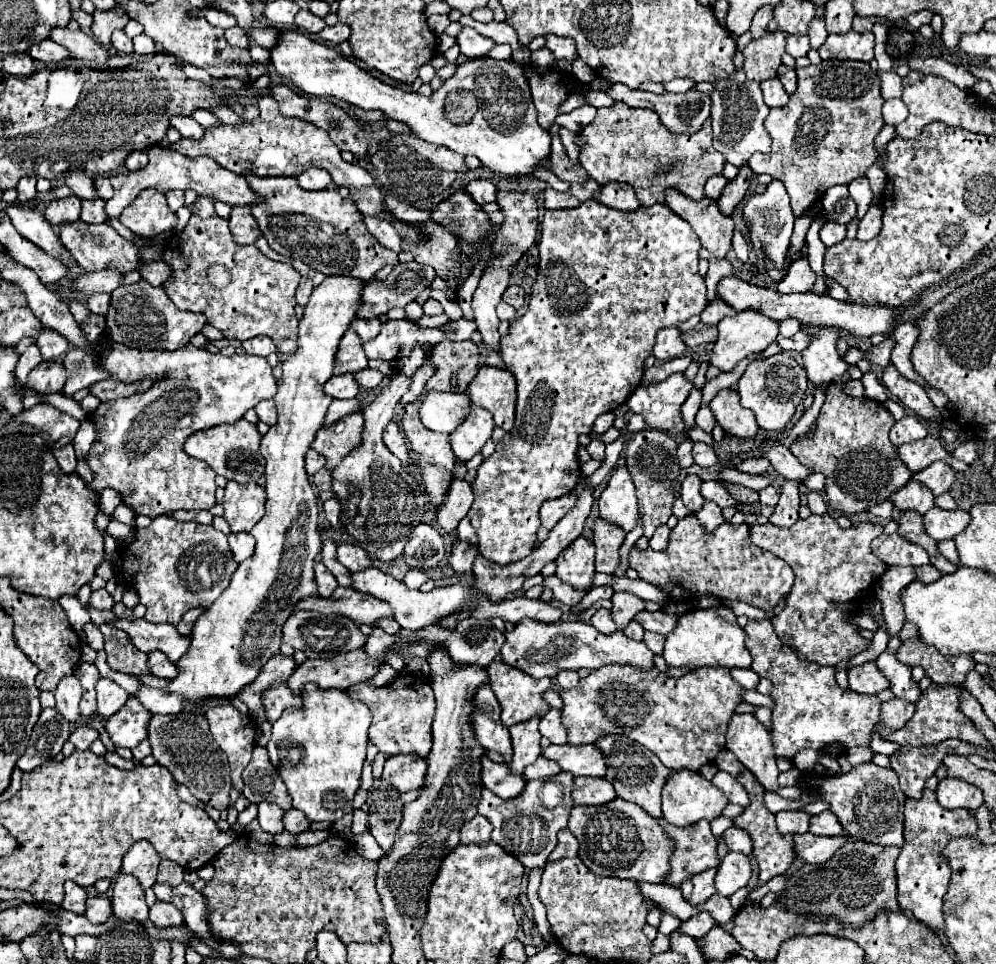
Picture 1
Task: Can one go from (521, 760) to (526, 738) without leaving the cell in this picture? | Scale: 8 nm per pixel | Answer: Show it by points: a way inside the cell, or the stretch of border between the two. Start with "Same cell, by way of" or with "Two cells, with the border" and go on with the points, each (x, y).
Same cell, by way of (521, 749)

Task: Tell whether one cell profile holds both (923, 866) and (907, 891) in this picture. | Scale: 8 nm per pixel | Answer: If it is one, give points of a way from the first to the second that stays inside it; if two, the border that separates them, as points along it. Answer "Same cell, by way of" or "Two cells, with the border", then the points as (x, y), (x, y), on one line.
Same cell, by way of (910, 884)

